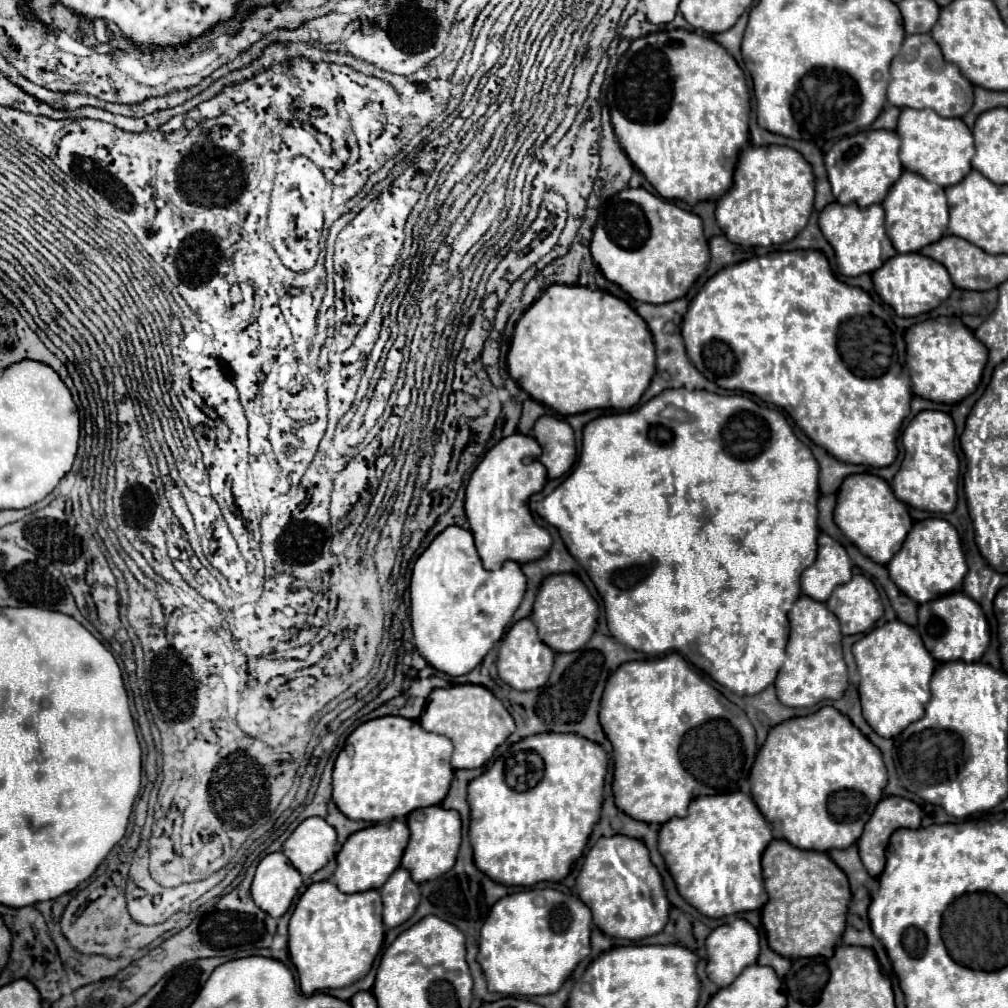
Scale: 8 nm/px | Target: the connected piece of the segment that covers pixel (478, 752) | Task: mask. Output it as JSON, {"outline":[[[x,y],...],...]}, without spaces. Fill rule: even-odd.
{"outline":[[[475,684],[433,690],[419,724],[423,730],[443,734],[455,744],[455,754],[451,758],[455,770],[481,768],[493,756],[497,746],[501,746],[507,736],[515,732],[515,722],[501,700],[495,698],[487,688]]]}

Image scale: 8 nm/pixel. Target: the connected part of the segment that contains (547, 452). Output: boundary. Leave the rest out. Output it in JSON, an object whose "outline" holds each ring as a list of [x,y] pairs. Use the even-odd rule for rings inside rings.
{"outline":[[[541,416],[533,426],[533,438],[543,448],[541,464],[547,468],[549,478],[559,478],[571,470],[577,448],[573,428],[565,420]]]}

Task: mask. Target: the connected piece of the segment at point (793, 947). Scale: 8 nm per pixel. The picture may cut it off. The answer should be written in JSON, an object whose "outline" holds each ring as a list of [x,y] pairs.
{"outline":[[[773,840],[763,854],[763,878],[769,894],[769,902],[763,906],[763,926],[767,930],[769,948],[785,958],[811,958],[823,956],[831,958],[835,946],[839,944],[845,926],[847,926],[847,904],[851,898],[849,882],[843,870],[821,852],[813,850],[797,850],[785,840]]]}

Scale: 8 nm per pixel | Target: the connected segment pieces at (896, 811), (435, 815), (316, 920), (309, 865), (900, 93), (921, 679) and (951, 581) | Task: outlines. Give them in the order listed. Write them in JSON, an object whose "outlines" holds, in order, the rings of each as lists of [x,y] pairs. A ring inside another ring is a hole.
{"outlines":[[[[885,796],[877,810],[873,810],[873,818],[865,824],[865,830],[857,842],[859,856],[867,872],[877,878],[885,868],[885,846],[889,836],[899,828],[919,828],[921,826],[921,808],[899,796]]],[[[429,806],[415,810],[407,816],[407,826],[411,830],[411,840],[405,848],[401,866],[409,870],[413,882],[429,882],[449,872],[455,864],[457,850],[461,844],[461,818],[455,810],[445,810],[441,806]]],[[[329,880],[311,884],[299,898],[297,908],[289,922],[289,956],[299,974],[299,986],[305,996],[311,996],[327,988],[345,988],[361,980],[373,966],[373,960],[382,950],[385,928],[382,921],[383,904],[377,890],[341,894]]],[[[307,818],[285,840],[283,854],[303,876],[311,876],[335,856],[335,842],[333,826],[323,818]]],[[[929,34],[907,36],[901,52],[891,62],[891,82],[887,100],[899,108],[931,108],[945,118],[961,118],[973,106],[973,84],[955,64],[943,60],[943,54]]],[[[901,620],[877,626],[853,644],[853,656],[861,676],[859,696],[863,716],[879,736],[895,738],[925,714],[925,704],[931,698],[929,680],[935,672],[935,660],[925,650],[921,638],[917,638],[913,626]]],[[[927,518],[913,524],[905,546],[893,556],[893,562],[887,566],[891,580],[895,586],[917,604],[925,604],[933,598],[941,598],[945,594],[953,594],[961,590],[961,582],[967,574],[967,564],[961,552],[957,530],[941,518]]]]}

